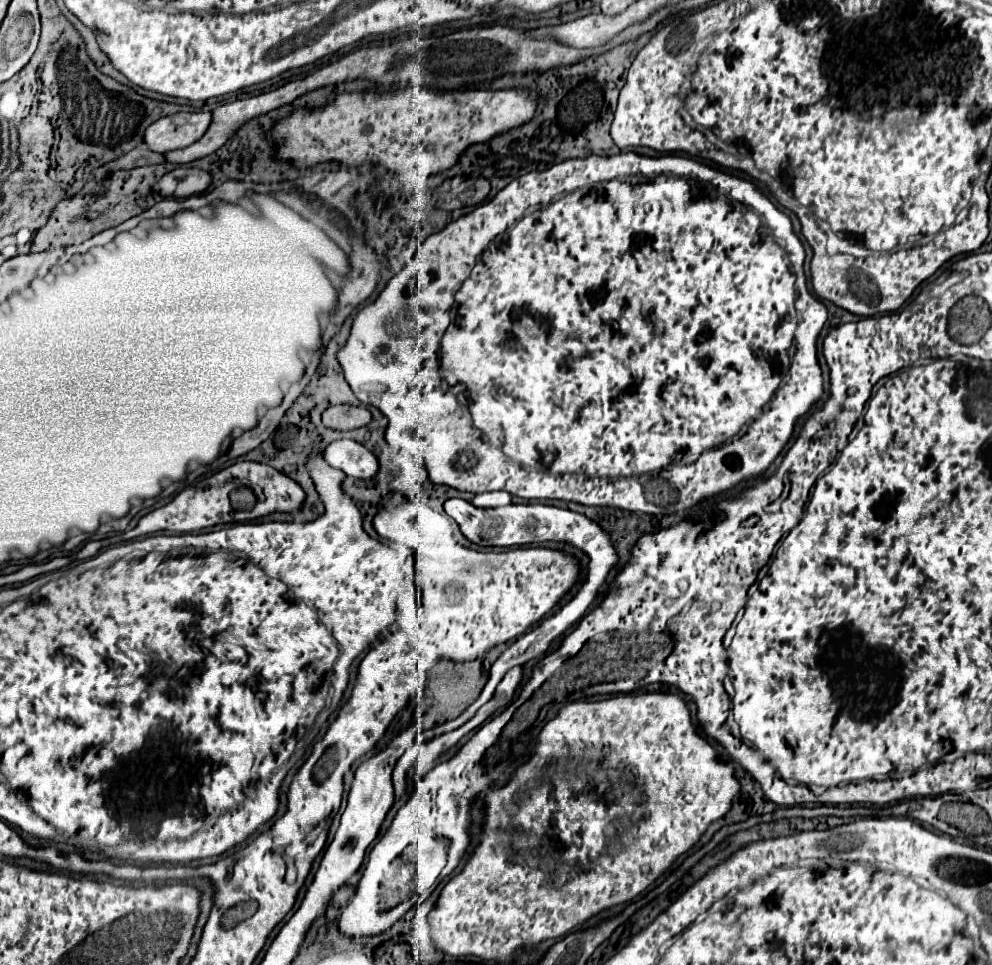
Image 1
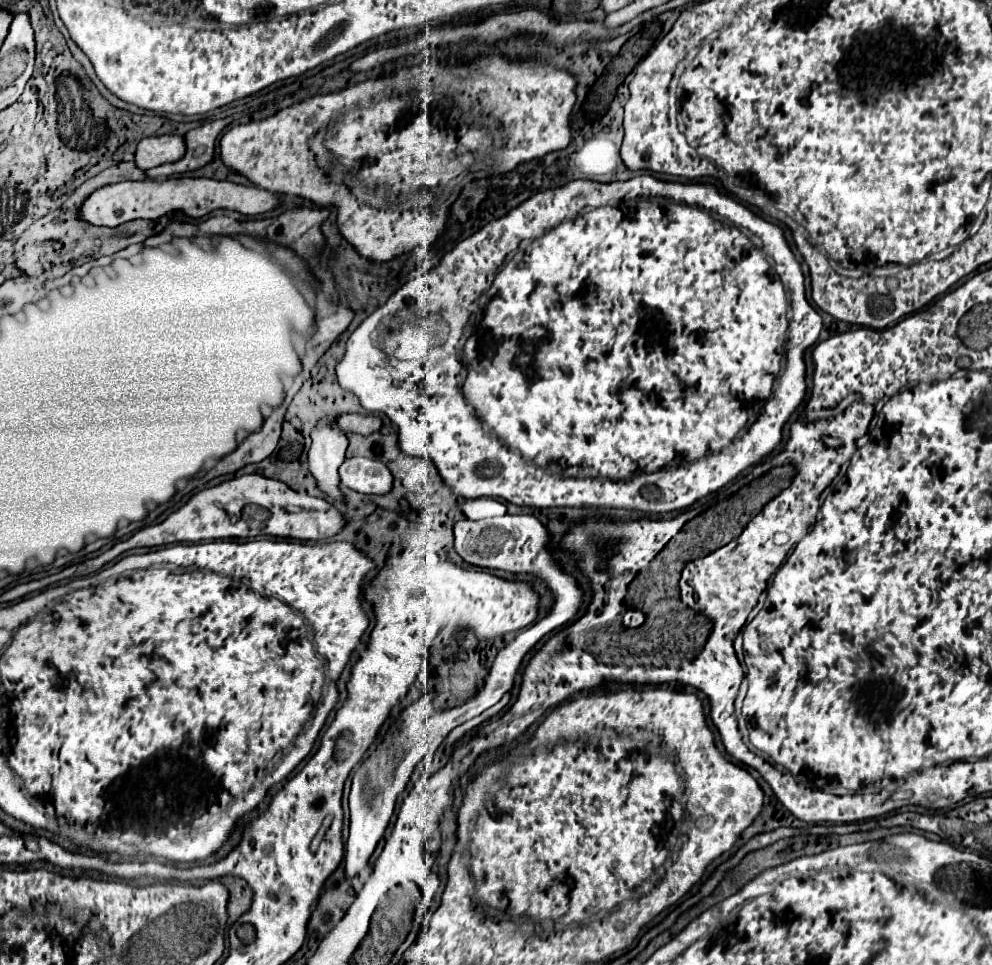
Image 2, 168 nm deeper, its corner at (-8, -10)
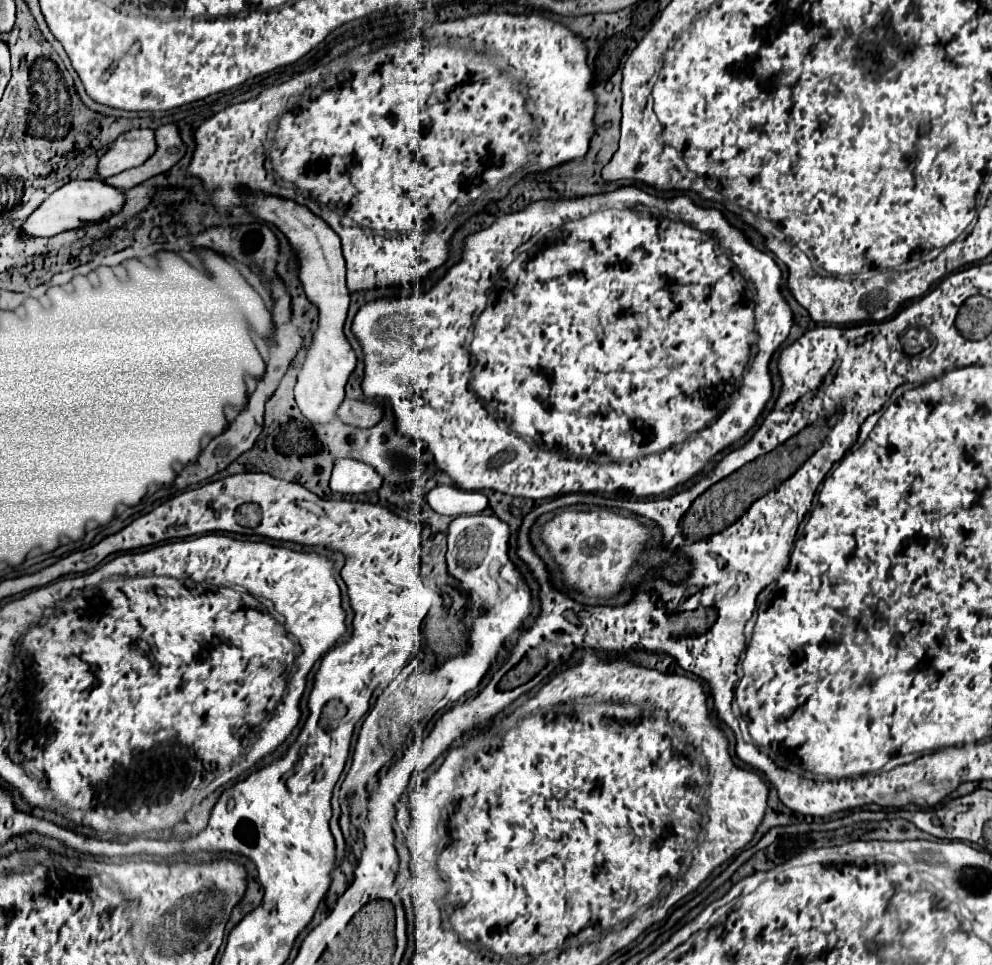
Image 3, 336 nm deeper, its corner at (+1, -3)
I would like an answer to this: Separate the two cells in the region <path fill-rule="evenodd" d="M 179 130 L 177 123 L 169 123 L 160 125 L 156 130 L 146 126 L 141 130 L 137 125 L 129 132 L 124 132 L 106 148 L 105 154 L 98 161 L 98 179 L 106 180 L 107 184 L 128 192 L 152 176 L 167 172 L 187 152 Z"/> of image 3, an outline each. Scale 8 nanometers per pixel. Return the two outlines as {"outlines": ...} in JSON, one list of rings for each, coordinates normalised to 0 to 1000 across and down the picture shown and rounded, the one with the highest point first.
{"outlines":[[[[178,127],[161,130],[156,136],[156,160],[140,173],[130,174],[128,177],[107,184],[108,191],[129,199],[135,193],[143,191],[157,180],[168,178],[179,170],[189,158],[189,151],[182,144],[180,135]]],[[[153,132],[140,133],[118,142],[99,167],[99,185],[107,187],[120,178],[145,170],[157,156],[157,139]]]]}

